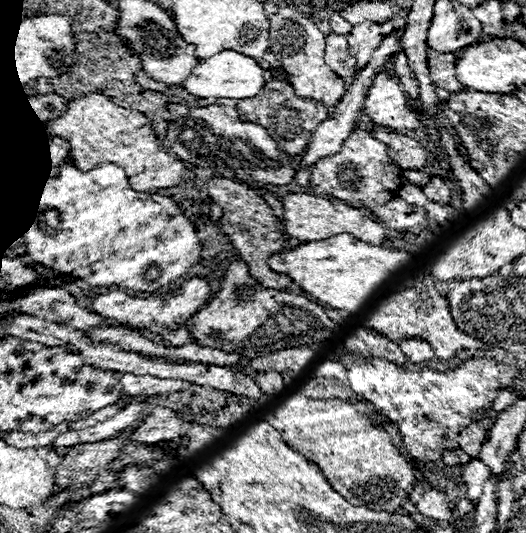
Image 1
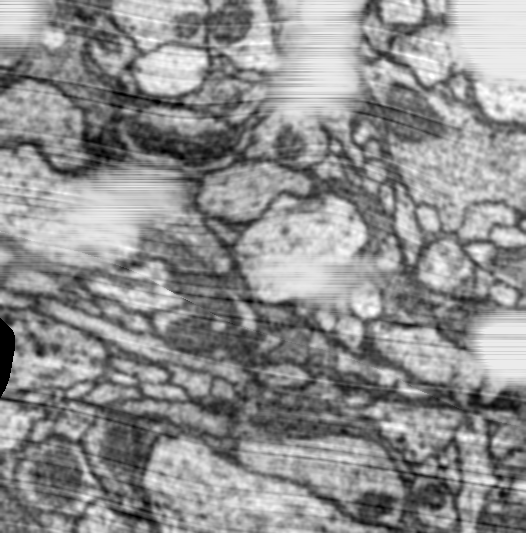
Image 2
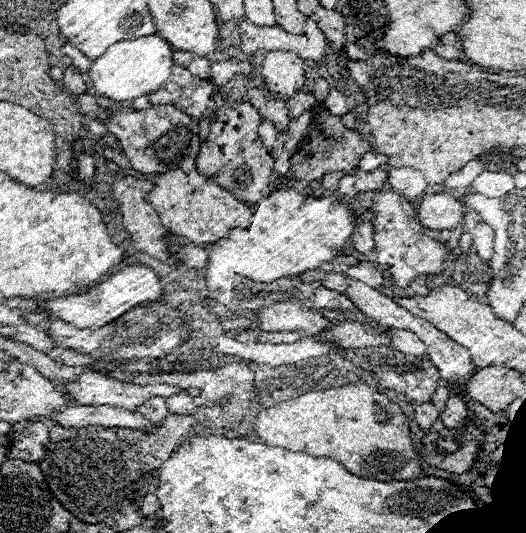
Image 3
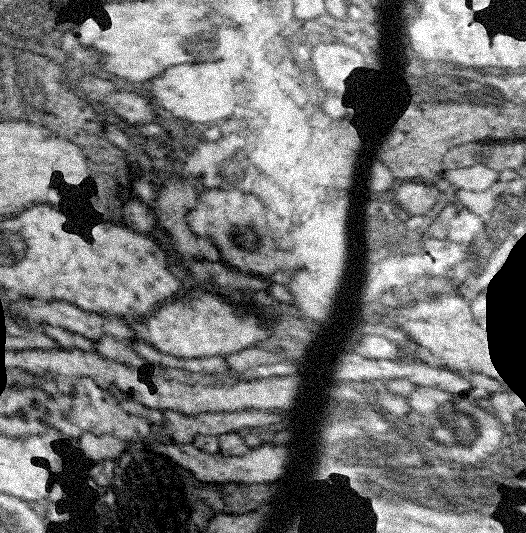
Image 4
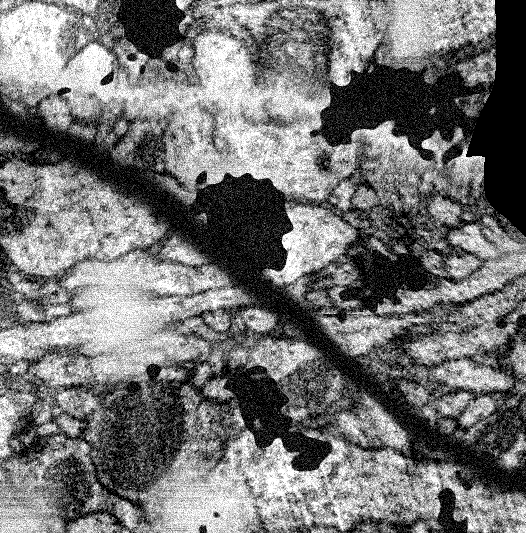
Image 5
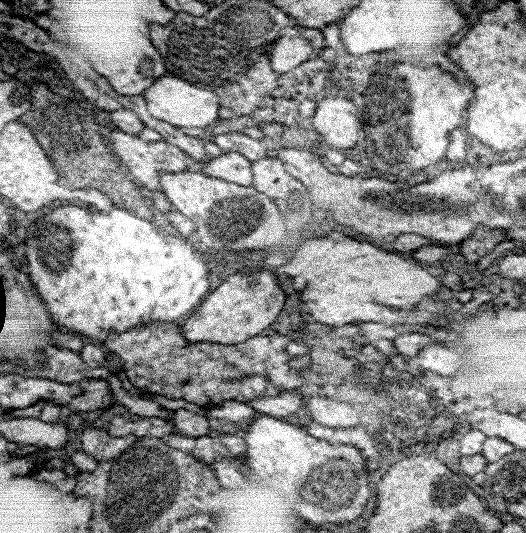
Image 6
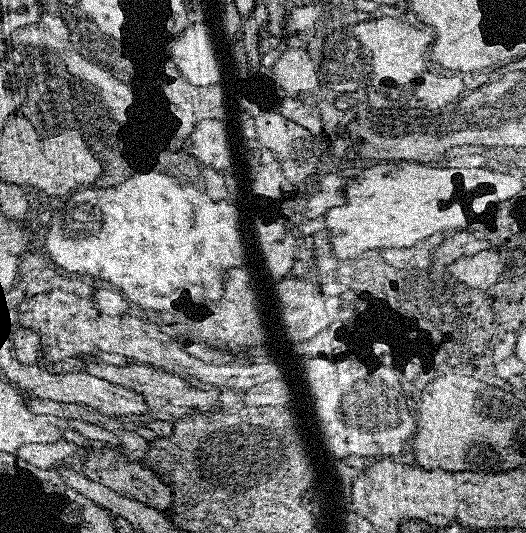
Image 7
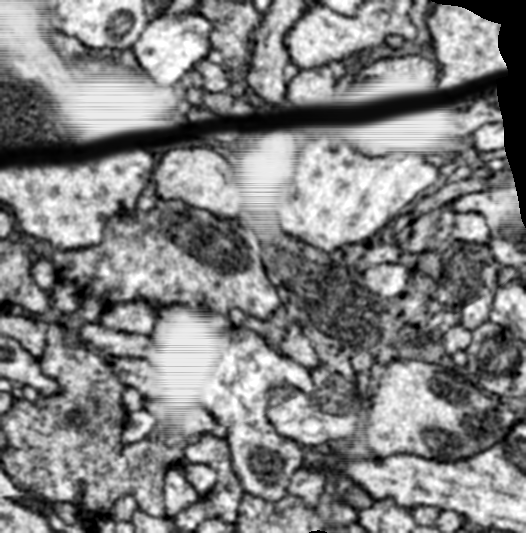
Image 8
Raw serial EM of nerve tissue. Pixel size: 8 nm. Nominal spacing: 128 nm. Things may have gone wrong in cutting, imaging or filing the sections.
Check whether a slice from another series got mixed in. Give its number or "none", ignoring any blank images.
none

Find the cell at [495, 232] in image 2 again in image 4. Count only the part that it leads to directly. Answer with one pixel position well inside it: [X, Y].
[476, 179]

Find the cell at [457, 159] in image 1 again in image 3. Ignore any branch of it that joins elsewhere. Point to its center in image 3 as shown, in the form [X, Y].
[404, 250]

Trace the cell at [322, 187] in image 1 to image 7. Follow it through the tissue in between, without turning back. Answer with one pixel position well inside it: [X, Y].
[299, 152]

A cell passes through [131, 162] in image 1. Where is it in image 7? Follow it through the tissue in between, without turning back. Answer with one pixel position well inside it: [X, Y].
[51, 156]

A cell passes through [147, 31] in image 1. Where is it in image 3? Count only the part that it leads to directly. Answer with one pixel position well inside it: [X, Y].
[74, 82]

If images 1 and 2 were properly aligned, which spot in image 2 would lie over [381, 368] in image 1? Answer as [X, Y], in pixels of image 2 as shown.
[373, 404]

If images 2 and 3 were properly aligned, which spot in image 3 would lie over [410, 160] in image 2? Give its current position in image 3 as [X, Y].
[386, 130]

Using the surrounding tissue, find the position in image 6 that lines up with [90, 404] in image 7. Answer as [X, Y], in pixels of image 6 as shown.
[45, 450]

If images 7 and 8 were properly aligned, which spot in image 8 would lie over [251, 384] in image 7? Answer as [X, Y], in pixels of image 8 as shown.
[93, 347]

